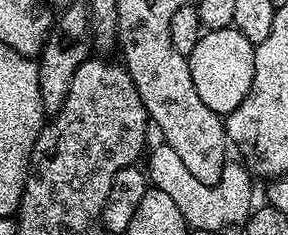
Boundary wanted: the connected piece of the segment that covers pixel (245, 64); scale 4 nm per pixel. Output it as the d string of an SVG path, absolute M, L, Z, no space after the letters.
M235 28L203 31L200 42L196 42L196 50L188 57L192 70L192 82L196 82L196 94L204 101L208 110L225 114L236 110L240 102L250 93L254 77L254 49L256 45L248 42L244 34Z

